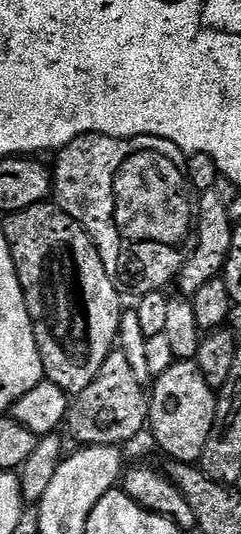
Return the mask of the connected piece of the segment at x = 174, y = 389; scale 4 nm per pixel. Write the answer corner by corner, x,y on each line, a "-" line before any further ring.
175,361
163,375
157,376
152,383
152,394
149,396
150,417
148,420
149,434
154,434
158,447
176,463
197,464
204,453
204,445
208,445
208,437
216,421
218,396
216,391
209,387
194,361

